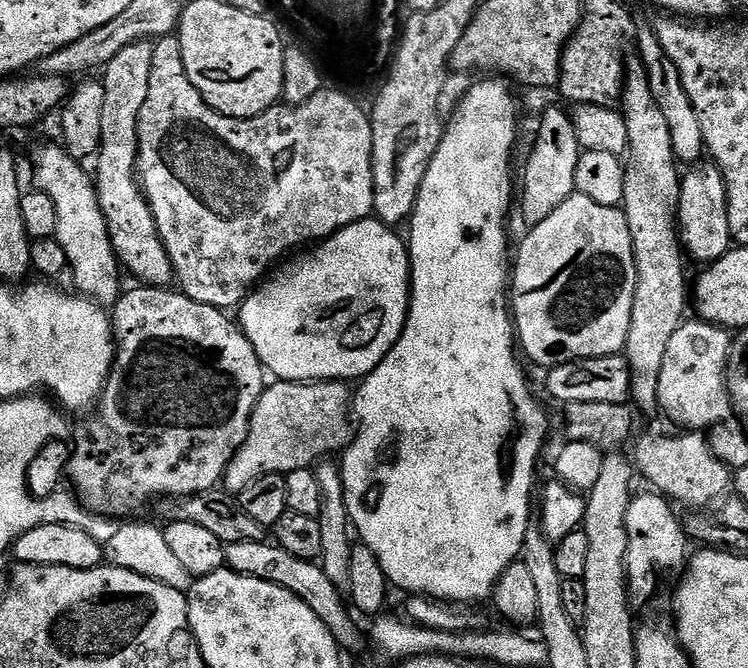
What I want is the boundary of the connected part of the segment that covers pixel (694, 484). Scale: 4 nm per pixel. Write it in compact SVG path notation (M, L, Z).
M680 430L677 433L677 436L655 436L652 432L646 433L636 444L635 471L639 475L641 472L653 484L649 485L657 493L663 494L677 505L715 505L721 499L720 488L726 487L727 484L729 487L730 470L708 449L707 439L699 431Z

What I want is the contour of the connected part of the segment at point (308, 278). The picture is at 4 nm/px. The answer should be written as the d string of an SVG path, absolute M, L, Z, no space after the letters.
M375 218L359 220L342 230L335 232L333 236L326 240L319 241L305 256L300 256L297 260L289 259L280 276L273 275L265 279L255 290L249 291L244 303L239 305L238 323L244 329L246 338L254 346L258 358L264 364L269 373L273 372L276 380L299 380L301 382L315 382L318 380L338 380L341 382L356 382L365 376L369 376L377 366L390 354L390 350L398 342L398 338L404 329L404 323L408 317L408 301L410 299L410 289L412 287L412 263L408 261L408 246L403 235L400 236L395 227L383 224Z

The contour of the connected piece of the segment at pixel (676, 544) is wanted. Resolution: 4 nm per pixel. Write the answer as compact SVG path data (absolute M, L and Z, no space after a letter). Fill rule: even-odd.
M647 490L633 495L626 510L628 535L628 595L633 601L648 600L656 592L656 575L683 569L689 555L689 537L684 534L681 517L672 513L673 505L663 495Z

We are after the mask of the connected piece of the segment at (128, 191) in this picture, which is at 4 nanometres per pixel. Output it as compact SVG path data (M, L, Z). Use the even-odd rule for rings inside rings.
M151 39L135 40L130 45L122 46L122 50L111 58L102 68L102 83L105 98L102 109L102 132L100 149L94 157L96 172L94 183L97 202L106 218L108 237L116 251L116 258L125 269L128 268L137 276L141 285L149 288L168 288L173 283L174 273L170 254L166 254L166 246L158 234L158 226L154 222L154 214L144 197L144 189L140 187L136 170L138 158L138 118L142 114L142 106L146 102L146 94L150 94L150 66L154 66L155 43Z

